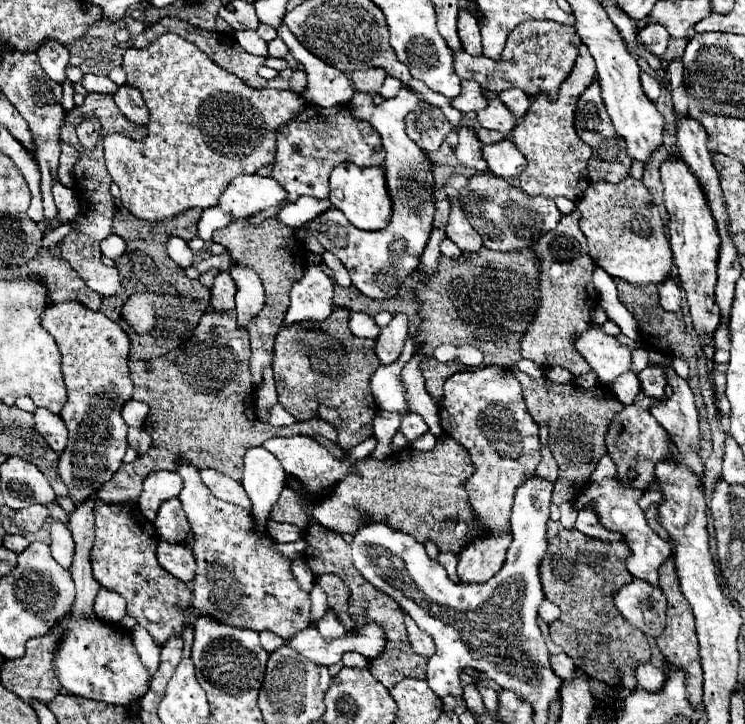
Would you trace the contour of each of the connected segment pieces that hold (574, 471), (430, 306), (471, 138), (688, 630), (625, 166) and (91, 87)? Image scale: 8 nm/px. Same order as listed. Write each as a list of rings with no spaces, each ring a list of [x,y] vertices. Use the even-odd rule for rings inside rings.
[[[516,366],[512,368],[512,372],[522,384],[522,394],[534,422],[548,426],[548,432],[550,432],[548,446],[558,462],[558,480],[554,482],[552,502],[554,504],[572,502],[572,498],[584,488],[584,484],[590,482],[590,474],[594,472],[598,460],[606,454],[604,434],[608,430],[612,416],[618,410],[622,410],[622,404],[610,392],[610,388],[604,388],[604,386],[586,390],[576,384],[556,384],[546,376],[530,378],[522,374]]]
[[[482,246],[480,252],[474,254],[462,254],[458,260],[450,260],[446,256],[440,258],[438,274],[428,278],[422,276],[418,270],[410,274],[400,292],[390,300],[372,300],[368,308],[368,298],[354,286],[342,288],[336,286],[334,290],[334,304],[346,306],[356,312],[364,314],[378,314],[382,310],[388,310],[390,314],[404,312],[410,318],[410,332],[414,338],[418,338],[418,350],[428,354],[428,360],[422,362],[422,376],[426,378],[426,390],[432,396],[432,400],[438,404],[442,400],[442,386],[444,382],[462,370],[468,370],[458,360],[452,362],[438,362],[432,352],[440,344],[454,344],[464,346],[472,344],[482,350],[484,362],[482,366],[514,366],[522,354],[520,354],[520,342],[526,334],[528,326],[534,320],[534,312],[540,306],[540,260],[536,258],[536,252],[532,248],[518,250],[518,252],[494,252]],[[530,302],[532,302],[532,314],[530,314]]]
[[[460,126],[458,128],[458,146],[456,146],[456,158],[462,166],[468,166],[468,168],[474,168],[478,172],[486,172],[488,170],[488,164],[482,156],[482,144],[478,140],[478,134],[474,128],[468,128],[468,126]]]
[[[670,554],[670,558],[660,566],[660,590],[664,592],[664,596],[668,600],[668,608],[666,608],[666,628],[664,628],[662,636],[656,638],[656,642],[670,666],[686,670],[688,698],[698,708],[702,704],[702,666],[700,666],[700,646],[698,646],[698,638],[696,638],[696,618],[692,614],[688,600],[680,592],[680,582],[678,582],[676,566],[674,566],[674,554]]]
[[[594,80],[580,96],[578,106],[576,106],[576,132],[578,136],[592,148],[592,158],[588,160],[588,176],[592,182],[596,180],[606,180],[606,182],[620,182],[622,178],[628,178],[630,174],[630,164],[632,160],[626,154],[626,142],[624,138],[618,136],[614,130],[612,122],[608,120],[602,96],[600,96],[600,84]]]
[[[84,74],[82,86],[88,92],[102,92],[102,94],[114,94],[116,84],[108,76],[96,76],[96,74]]]

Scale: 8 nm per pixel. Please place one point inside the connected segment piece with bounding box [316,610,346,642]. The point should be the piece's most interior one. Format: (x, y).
(330, 627)

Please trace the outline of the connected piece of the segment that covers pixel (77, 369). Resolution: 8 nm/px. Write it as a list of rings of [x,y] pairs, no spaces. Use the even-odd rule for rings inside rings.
[[[58,302],[48,306],[42,314],[42,326],[58,342],[62,352],[62,374],[68,388],[68,402],[60,416],[70,430],[70,438],[60,456],[58,472],[70,490],[70,500],[80,504],[122,466],[128,448],[128,424],[122,420],[122,406],[134,392],[128,370],[130,338],[102,312],[92,312],[78,302]]]

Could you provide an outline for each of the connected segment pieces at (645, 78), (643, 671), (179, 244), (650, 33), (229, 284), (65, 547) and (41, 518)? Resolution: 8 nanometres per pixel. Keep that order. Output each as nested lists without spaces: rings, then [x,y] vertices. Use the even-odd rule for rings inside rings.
[[[642,72],[642,74],[640,74],[640,78],[642,78],[644,94],[646,94],[646,96],[650,96],[652,100],[656,100],[656,98],[660,96],[660,88],[662,88],[660,80],[658,80],[658,78],[652,78],[652,76],[650,76],[650,74],[646,74],[646,72]]]
[[[640,662],[636,668],[636,678],[640,680],[640,688],[646,690],[660,690],[664,682],[662,670],[654,668],[650,662]]]
[[[170,238],[166,244],[166,250],[168,250],[168,256],[180,266],[190,266],[194,262],[194,252],[188,246],[188,242],[182,238]]]
[[[648,24],[640,30],[640,40],[642,44],[646,44],[656,56],[662,56],[668,48],[668,40],[670,34],[666,32],[666,26],[662,24]]]
[[[218,272],[218,276],[214,278],[214,286],[212,286],[210,306],[214,310],[232,310],[234,294],[236,294],[236,284],[234,284],[230,272]]]
[[[52,520],[50,524],[50,538],[52,538],[52,556],[58,564],[62,564],[64,568],[70,568],[72,564],[72,556],[74,556],[74,540],[72,534],[68,530],[68,526],[60,520]]]
[[[32,504],[32,506],[18,510],[14,516],[14,522],[26,532],[36,532],[46,522],[46,518],[48,518],[48,508]]]

